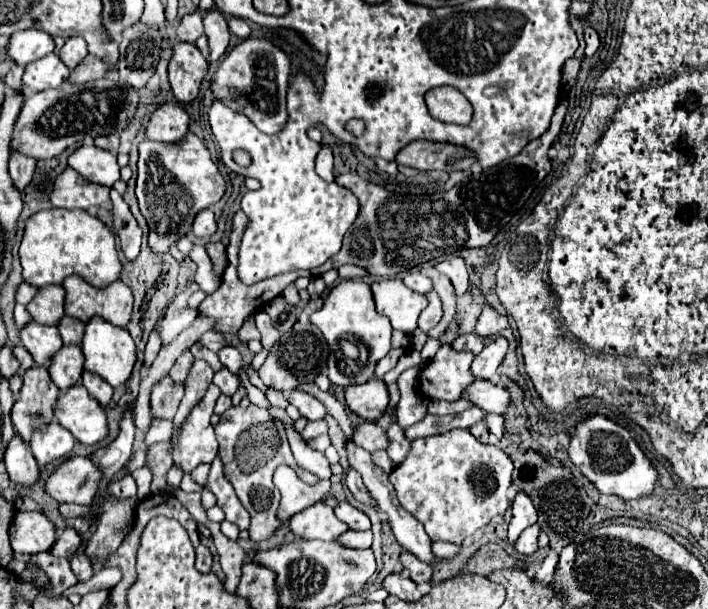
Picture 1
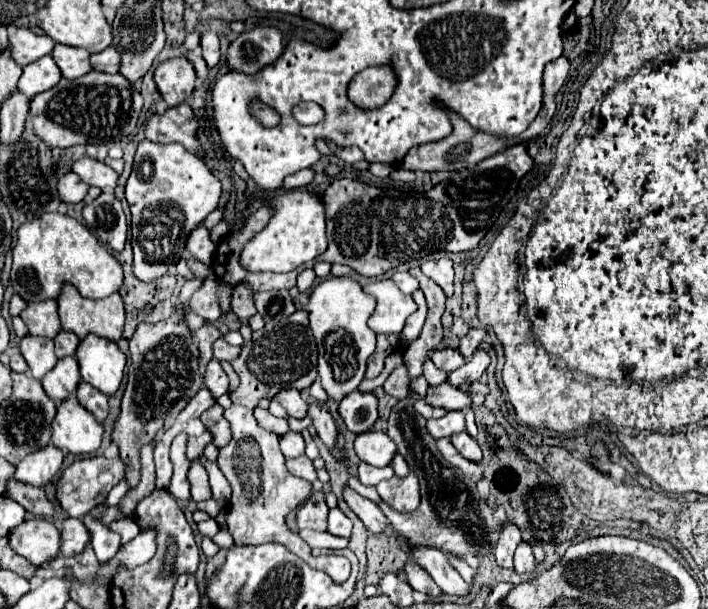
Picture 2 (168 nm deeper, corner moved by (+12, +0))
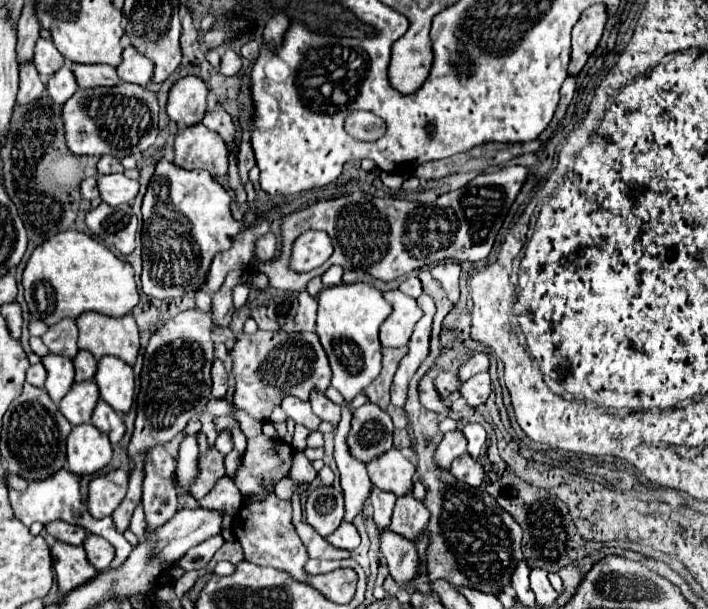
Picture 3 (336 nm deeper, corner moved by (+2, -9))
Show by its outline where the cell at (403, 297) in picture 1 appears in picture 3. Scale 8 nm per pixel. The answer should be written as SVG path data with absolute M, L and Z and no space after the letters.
M388 291L384 299L394 307L392 315L380 327L382 347L402 347L408 345L416 321L422 317L422 309L416 305L416 299L400 293Z

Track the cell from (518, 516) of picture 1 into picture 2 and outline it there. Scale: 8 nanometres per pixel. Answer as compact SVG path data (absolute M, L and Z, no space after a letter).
M504 522L502 526L502 532L498 536L498 542L496 542L496 562L502 566L502 568L512 568L512 556L514 556L514 550L516 550L516 544L522 540L522 532L520 528L514 524L514 522Z

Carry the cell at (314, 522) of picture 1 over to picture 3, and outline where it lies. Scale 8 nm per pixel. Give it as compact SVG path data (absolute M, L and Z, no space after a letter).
M316 487L306 499L306 521L322 535L330 535L344 519L344 499L336 487Z

